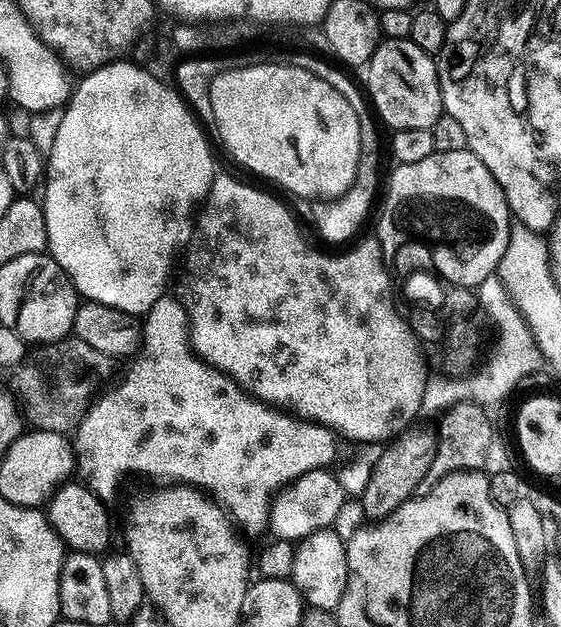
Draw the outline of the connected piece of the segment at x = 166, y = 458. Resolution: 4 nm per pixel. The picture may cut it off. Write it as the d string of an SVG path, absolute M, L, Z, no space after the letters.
M161 297L157 300L157 304L153 304L153 308L147 311L141 322L141 345L134 355L133 361L135 363L128 370L123 383L109 391L108 394L103 392L96 397L95 401L91 403L91 407L88 408L87 415L81 419L73 434L73 442L77 447L78 469L80 471L83 469L84 476L82 475L82 477L85 479L86 485L90 486L96 494L106 495L106 490L113 489L118 484L119 477L127 473L149 474L155 478L167 478L163 480L180 480L182 483L209 492L210 497L214 498L240 527L261 526L263 528L268 525L268 513L273 492L278 491L287 482L309 472L311 469L324 469L330 465L329 462L335 454L335 442L337 443L336 435L332 434L330 430L313 422L305 422L300 418L290 416L252 398L249 394L240 390L239 386L228 375L220 373L219 370L214 370L212 366L207 365L195 354L189 343L187 314L183 306L180 305L178 297Z

